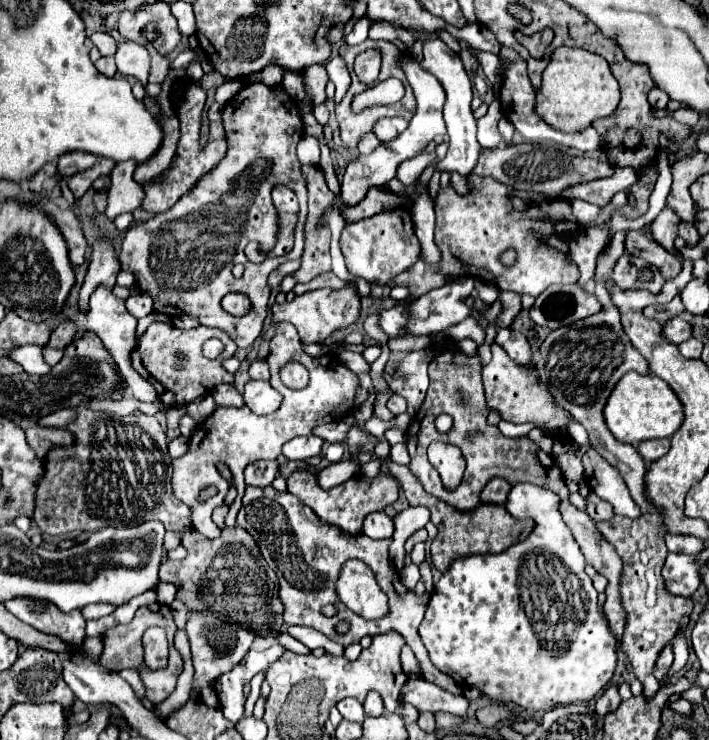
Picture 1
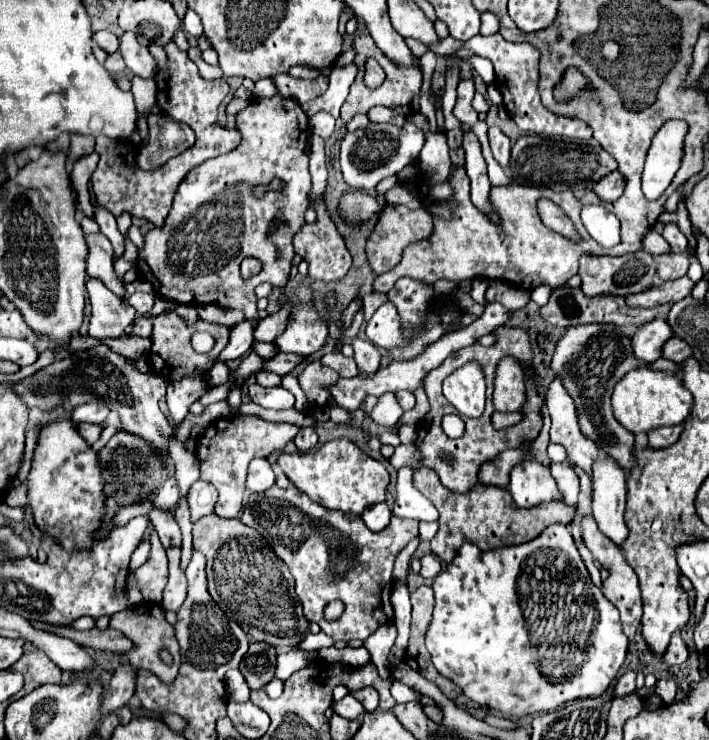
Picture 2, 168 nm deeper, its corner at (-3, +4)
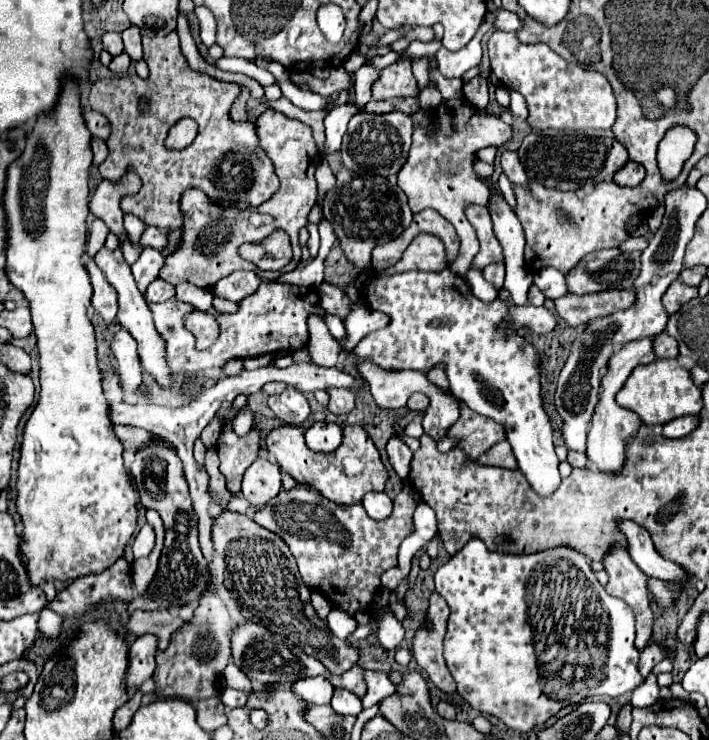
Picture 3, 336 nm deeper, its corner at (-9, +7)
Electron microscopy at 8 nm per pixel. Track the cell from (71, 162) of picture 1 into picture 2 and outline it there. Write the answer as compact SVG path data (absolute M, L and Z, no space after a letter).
M72 136L70 138L70 152L68 160L78 160L82 156L88 156L94 152L94 138L92 136Z

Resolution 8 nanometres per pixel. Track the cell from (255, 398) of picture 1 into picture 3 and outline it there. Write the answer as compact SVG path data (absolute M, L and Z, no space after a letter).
M286 387L282 395L270 397L268 407L282 423L288 423L288 425L300 425L310 417L310 405L306 397L292 387Z

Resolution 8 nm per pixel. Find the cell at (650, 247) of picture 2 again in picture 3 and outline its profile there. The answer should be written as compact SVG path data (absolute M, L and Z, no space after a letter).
M630 237L619 248L624 252L643 251L648 246L645 237Z

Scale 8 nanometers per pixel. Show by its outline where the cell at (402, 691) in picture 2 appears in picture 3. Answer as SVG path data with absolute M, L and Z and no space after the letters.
M366 669L364 671L364 677L366 677L366 683L368 683L368 693L362 699L362 707L364 709L376 705L378 701L382 701L384 697L388 697L388 695L394 693L394 685L392 685L392 681L388 679L386 673Z

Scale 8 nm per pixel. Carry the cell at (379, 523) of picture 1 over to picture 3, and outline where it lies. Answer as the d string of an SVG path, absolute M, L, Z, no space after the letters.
M366 493L362 505L372 519L386 519L392 513L392 499L386 493Z

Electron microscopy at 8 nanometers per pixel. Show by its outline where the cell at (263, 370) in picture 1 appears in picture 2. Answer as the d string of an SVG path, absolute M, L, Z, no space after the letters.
M260 370L260 372L256 372L256 382L262 384L262 386L278 386L280 384L280 376L274 374L274 372Z

